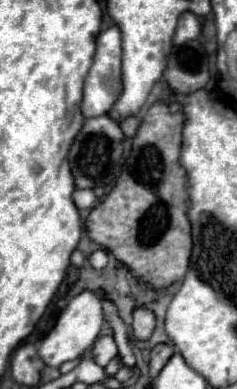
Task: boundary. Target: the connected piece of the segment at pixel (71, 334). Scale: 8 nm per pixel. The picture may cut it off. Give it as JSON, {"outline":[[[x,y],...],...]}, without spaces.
{"outline":[[[89,291],[73,297],[71,303],[67,305],[67,309],[59,315],[59,319],[57,319],[55,327],[51,329],[51,333],[41,341],[41,345],[39,345],[41,361],[47,367],[59,369],[65,361],[71,361],[71,359],[83,355],[95,343],[95,339],[99,337],[101,325],[103,325],[103,307],[101,307],[99,297],[89,293]]]}

